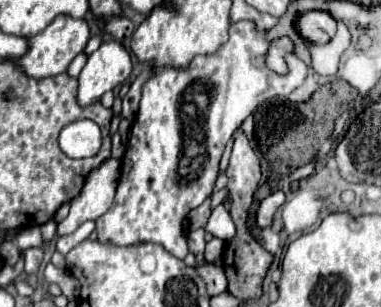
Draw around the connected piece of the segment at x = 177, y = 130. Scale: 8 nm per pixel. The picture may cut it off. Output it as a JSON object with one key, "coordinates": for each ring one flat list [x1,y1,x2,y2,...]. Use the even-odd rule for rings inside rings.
{"coordinates":[[251,21,231,23,229,41,221,45,217,53,207,57,195,57,189,69,167,67,163,71,157,71,143,85,143,97,131,127,127,151,123,155,121,177,113,205,95,221,99,241,111,241,115,245,137,245,137,241,153,241,161,243,177,259,183,259,187,255,187,233,181,221,187,215,187,211,199,207,213,191,219,161,227,141,241,127,241,123,257,109,259,103,271,97,289,95,307,77,307,65,295,55,287,57,291,73,277,75,269,71,263,63,267,47,269,41,265,33,255,31,255,25]]}

